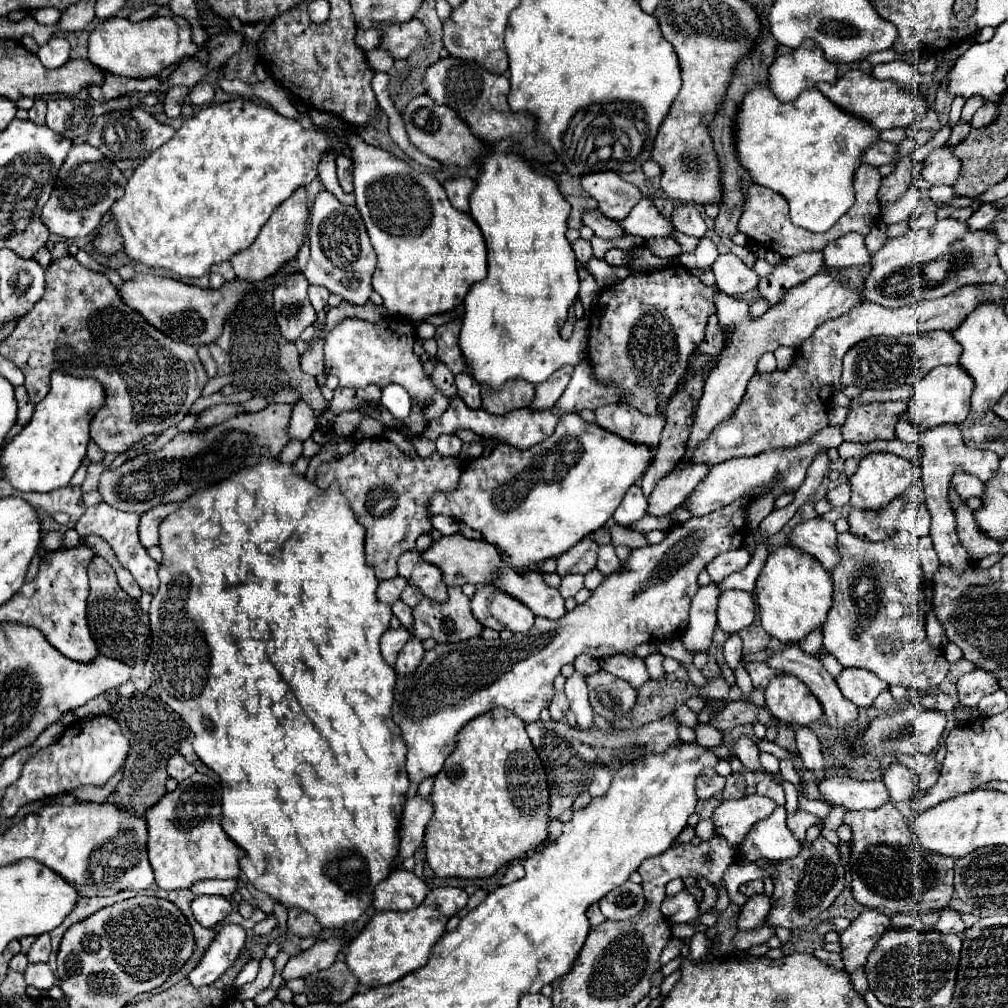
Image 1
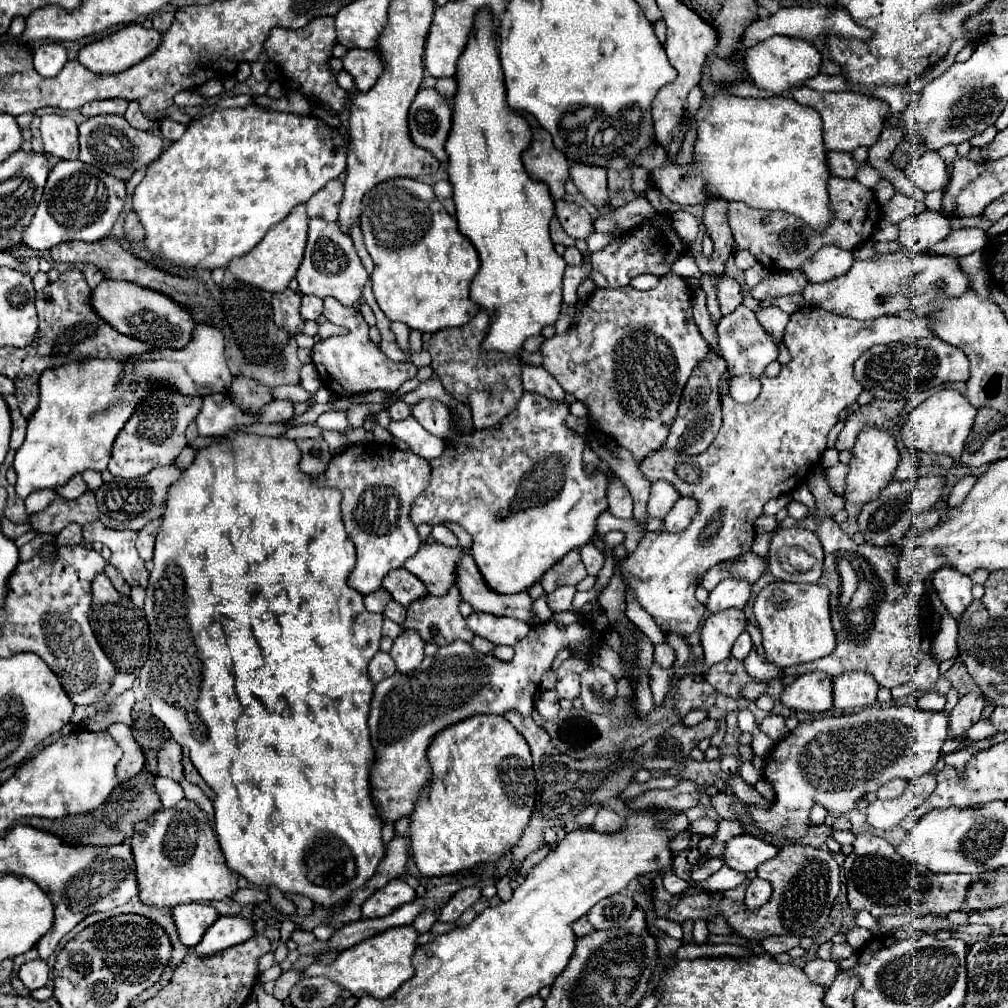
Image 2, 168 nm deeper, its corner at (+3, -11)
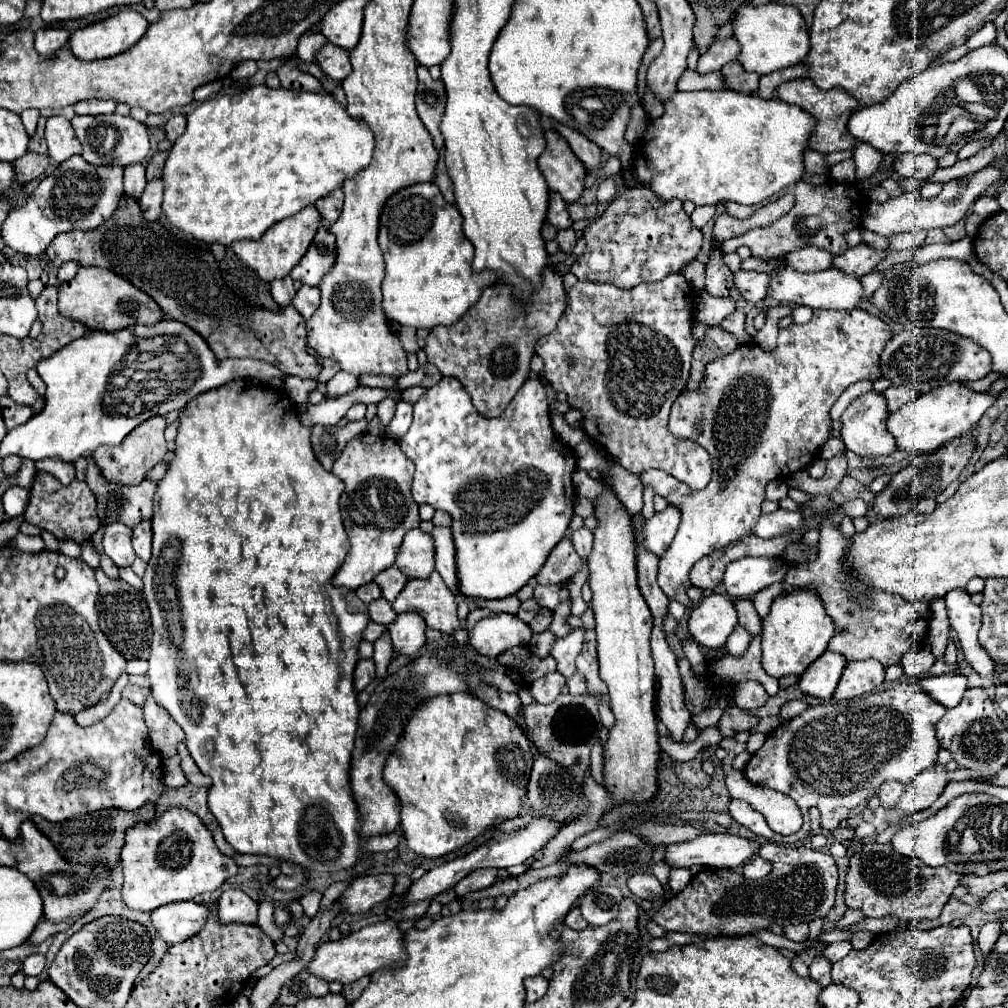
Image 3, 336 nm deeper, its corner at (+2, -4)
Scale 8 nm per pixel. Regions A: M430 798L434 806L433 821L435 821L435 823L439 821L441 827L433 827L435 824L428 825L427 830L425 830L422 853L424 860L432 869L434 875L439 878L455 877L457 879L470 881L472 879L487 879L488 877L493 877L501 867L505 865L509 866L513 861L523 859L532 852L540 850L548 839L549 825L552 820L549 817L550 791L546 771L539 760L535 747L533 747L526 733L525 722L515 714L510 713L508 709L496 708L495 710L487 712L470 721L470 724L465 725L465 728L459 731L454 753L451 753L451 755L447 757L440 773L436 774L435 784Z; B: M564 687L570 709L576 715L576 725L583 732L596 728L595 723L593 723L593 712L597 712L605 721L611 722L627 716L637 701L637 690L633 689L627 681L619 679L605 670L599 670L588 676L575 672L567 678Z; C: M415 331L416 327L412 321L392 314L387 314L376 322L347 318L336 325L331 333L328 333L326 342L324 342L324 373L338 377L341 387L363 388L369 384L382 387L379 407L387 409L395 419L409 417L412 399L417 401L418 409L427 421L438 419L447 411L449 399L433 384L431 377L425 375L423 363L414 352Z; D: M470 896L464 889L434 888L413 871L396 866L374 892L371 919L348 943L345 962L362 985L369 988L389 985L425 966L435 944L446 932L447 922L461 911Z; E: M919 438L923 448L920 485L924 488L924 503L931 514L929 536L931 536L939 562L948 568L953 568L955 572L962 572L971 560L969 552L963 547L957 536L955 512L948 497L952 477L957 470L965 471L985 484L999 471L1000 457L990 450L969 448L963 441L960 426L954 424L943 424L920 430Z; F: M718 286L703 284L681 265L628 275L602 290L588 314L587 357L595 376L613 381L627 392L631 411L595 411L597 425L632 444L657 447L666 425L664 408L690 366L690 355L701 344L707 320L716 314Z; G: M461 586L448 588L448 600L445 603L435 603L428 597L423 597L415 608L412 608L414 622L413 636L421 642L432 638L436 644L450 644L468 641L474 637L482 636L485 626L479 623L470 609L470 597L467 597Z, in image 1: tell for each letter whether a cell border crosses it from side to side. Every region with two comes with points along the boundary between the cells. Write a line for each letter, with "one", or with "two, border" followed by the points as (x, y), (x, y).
A: one
B: two, border (586, 676), (588, 700), (594, 711)
C: two, border (382, 387), (393, 382), (399, 384), (411, 399)
D: two, border (431, 886), (426, 897), (415, 908), (403, 911), (385, 909), (376, 909), (374, 911)
E: one
F: two, border (632, 407), (648, 414), (662, 411)
G: one

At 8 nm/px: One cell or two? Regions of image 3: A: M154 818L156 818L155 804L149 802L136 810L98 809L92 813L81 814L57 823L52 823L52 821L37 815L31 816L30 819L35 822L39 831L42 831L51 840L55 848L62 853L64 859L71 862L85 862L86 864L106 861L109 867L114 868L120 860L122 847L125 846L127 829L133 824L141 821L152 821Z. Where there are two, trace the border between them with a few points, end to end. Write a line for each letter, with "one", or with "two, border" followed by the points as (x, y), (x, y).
A: one

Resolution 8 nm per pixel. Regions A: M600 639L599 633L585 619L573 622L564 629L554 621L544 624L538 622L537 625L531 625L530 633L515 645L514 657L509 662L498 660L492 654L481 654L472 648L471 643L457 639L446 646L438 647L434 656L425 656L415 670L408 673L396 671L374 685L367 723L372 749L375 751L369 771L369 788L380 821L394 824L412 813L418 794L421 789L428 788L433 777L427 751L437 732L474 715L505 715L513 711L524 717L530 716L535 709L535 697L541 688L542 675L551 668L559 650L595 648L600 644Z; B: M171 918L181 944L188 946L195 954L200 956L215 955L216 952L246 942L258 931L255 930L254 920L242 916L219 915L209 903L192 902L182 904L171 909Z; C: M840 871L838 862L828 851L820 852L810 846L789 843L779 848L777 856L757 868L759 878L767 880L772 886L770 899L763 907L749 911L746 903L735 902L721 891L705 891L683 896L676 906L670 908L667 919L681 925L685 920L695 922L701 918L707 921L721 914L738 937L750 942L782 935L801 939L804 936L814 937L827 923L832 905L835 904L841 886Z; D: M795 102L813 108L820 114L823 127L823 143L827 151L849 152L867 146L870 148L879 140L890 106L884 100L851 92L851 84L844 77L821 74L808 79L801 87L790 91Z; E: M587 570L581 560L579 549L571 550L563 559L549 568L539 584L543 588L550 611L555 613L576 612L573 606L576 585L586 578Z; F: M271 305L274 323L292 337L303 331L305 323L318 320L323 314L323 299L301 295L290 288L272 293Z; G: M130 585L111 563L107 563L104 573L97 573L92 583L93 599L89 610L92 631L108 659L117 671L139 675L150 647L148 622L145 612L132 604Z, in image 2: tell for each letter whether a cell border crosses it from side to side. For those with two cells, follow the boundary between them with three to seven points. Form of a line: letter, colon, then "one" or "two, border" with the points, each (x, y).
A: one
B: two, border (218, 914), (204, 932), (192, 950)
C: one
D: two, border (802, 86), (817, 90), (850, 90)
E: two, border (575, 587), (573, 585), (560, 585), (545, 594)
F: two, border (301, 295), (299, 315), (305, 322)
G: two, border (105, 572), (110, 583), (128, 597)

